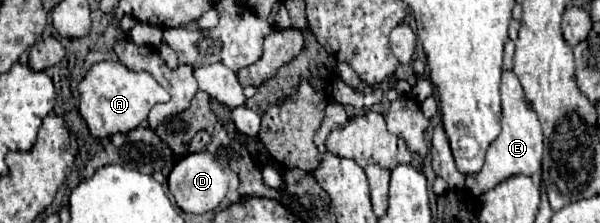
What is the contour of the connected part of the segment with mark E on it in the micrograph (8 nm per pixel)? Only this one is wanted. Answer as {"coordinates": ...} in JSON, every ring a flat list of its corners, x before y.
{"coordinates":[[504,70,502,72,500,96,502,96,502,132,498,134,498,138,488,148,484,168,478,174,474,174,474,176,466,176,466,186,476,196,488,192,490,188,494,188,496,184,500,184,502,180,506,180,510,176,516,176,516,174,532,176,532,174,540,172,540,162,542,162,542,128,540,128,538,116,526,104,524,94,522,94,522,86,520,86,520,82,518,82,518,78,514,76,512,70]]}

